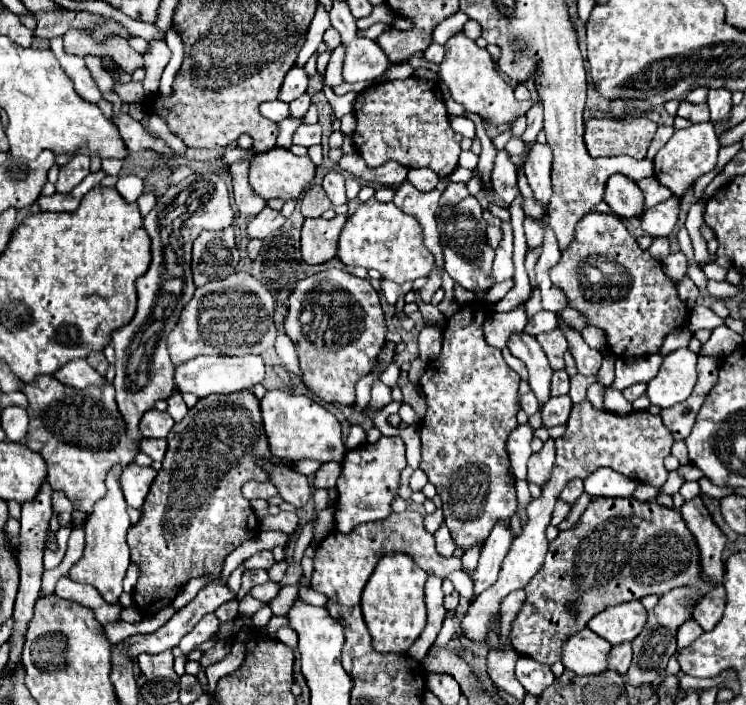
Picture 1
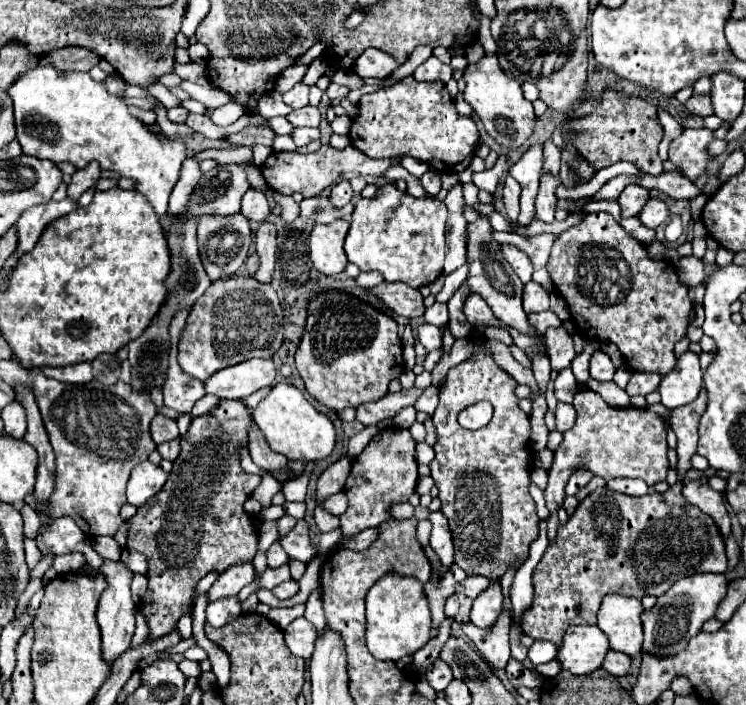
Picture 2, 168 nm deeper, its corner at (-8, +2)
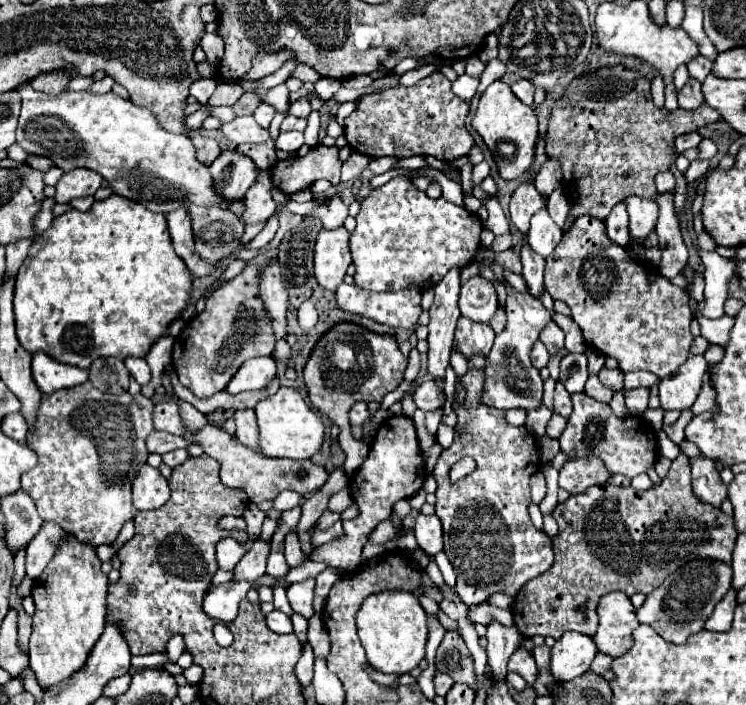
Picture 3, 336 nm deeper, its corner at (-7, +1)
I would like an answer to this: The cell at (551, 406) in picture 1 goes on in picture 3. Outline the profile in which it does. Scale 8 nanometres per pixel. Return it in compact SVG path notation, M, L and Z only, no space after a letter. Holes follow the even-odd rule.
M554 414L554 416L550 418L548 426L546 426L546 436L548 436L548 438L560 438L560 434L564 432L564 424L566 424L566 418Z

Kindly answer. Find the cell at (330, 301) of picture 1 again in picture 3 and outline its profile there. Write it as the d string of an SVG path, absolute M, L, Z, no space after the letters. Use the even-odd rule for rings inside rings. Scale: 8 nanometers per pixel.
M342 322L336 324L328 334L320 338L316 344L306 368L304 368L304 380L308 386L308 396L310 402L314 404L316 410L326 414L332 424L340 428L338 434L338 444L346 452L346 474L352 478L362 462L368 456L368 446L360 440L354 440L350 434L350 422L348 422L348 412L354 402L372 402L376 400L378 404L382 398L396 390L398 384L404 380L404 370L408 366L408 358L400 352L396 340L392 336L380 336L374 332L368 332L356 324Z

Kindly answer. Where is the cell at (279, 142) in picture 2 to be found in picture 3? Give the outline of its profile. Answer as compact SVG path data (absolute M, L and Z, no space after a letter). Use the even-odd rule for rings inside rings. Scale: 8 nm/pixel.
M252 116L236 118L230 124L222 126L222 132L226 138L234 144L244 144L244 142L266 142L268 140L268 130L260 128Z

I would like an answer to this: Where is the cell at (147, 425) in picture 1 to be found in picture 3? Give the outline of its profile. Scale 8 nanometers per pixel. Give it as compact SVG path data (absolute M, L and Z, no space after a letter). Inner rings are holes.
M152 432L146 440L146 448L148 452L154 452L154 454L164 454L164 452L172 452L176 448L188 448L191 444L195 444L192 440L186 440L182 436L176 436L176 434L170 434L170 432Z

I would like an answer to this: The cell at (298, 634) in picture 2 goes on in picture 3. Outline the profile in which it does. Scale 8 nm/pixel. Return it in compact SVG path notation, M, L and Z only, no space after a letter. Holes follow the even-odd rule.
M302 650L302 656L296 664L296 678L302 688L312 682L312 674L314 674L314 654L312 650Z

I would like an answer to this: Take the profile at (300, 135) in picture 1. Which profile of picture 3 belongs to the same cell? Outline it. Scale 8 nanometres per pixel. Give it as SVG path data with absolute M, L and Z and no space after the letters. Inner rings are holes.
M284 132L276 140L276 150L296 152L302 144L304 144L304 134L300 134L300 132Z

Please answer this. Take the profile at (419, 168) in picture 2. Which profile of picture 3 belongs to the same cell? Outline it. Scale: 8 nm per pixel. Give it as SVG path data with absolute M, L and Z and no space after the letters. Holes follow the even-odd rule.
M386 156L386 158L370 158L368 168L374 174L384 174L386 170L392 170L396 166L396 162L398 162L398 158L390 158L390 156Z

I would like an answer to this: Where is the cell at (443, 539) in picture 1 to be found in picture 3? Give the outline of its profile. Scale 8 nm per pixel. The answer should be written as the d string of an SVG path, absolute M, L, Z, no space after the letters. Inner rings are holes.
M418 514L416 524L414 524L414 534L416 534L418 546L426 554L434 556L434 554L438 554L442 550L442 526L440 526L438 516Z

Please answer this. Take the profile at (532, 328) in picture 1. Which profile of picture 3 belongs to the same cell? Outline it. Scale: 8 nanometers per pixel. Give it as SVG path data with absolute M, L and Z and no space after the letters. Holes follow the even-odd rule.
M506 286L506 314L508 324L504 332L500 332L494 340L490 354L486 356L484 370L484 392L480 396L480 404L500 408L500 410L536 410L542 404L542 378L538 370L530 362L530 350L538 340L542 328L550 322L550 312L542 306L540 300L532 300L526 292L518 292L512 286Z

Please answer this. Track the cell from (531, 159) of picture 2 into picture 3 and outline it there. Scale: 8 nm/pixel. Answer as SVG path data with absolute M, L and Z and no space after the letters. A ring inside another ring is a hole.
M524 244L520 250L520 260L522 260L522 278L526 280L528 294L532 298L540 298L544 294L544 280L542 280L544 258L536 256L536 252L532 252L528 244Z

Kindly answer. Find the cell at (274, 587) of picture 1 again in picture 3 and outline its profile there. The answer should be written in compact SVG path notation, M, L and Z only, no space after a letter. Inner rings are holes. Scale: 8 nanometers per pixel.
M308 578L300 584L292 584L286 594L288 594L288 600L290 600L290 606L296 614L304 616L306 620L312 618L314 610L312 610L312 598L314 598L314 584L316 584L316 578Z

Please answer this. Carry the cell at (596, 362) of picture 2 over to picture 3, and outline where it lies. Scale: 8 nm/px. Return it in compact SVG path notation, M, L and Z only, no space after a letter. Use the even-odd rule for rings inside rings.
M602 368L600 370L600 382L610 388L610 390L622 390L624 388L624 374L620 370L608 370L608 368Z

